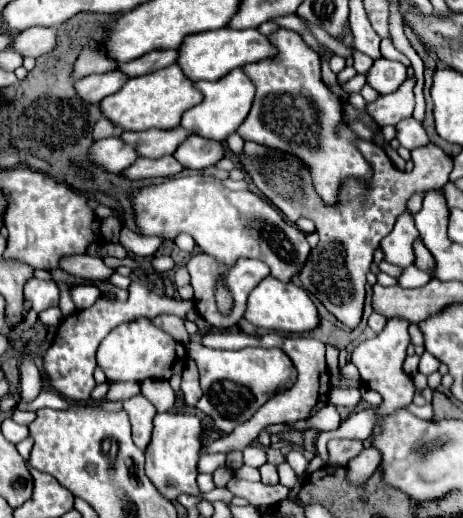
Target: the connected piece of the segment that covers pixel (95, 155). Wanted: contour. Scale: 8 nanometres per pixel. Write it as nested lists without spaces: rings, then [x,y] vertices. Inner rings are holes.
[[[102,138],[90,148],[90,160],[110,172],[122,172],[132,166],[138,156],[130,144],[120,138]]]

